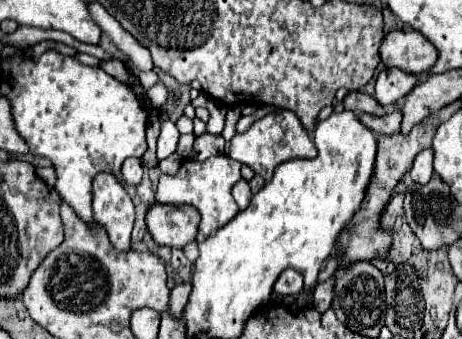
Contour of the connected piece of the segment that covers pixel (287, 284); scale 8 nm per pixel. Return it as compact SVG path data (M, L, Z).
M285 269L279 275L279 279L275 281L275 287L273 289L277 293L281 293L281 295L297 295L301 291L301 287L303 287L301 281L303 281L303 277L297 275L295 269Z

